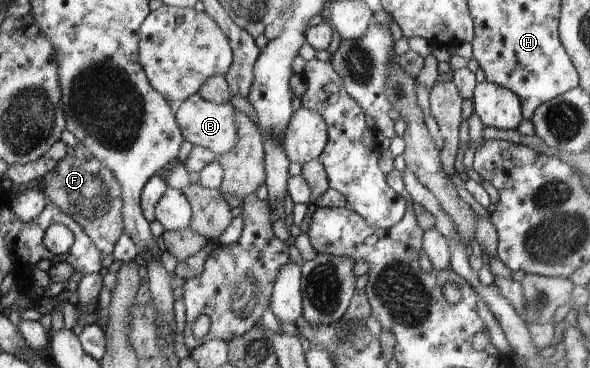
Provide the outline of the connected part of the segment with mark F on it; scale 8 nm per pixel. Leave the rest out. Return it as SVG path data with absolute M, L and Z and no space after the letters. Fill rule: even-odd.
M65 155L56 164L54 171L49 171L42 178L44 195L49 197L52 204L57 205L65 214L73 217L84 227L85 233L109 261L115 241L123 235L121 215L124 215L123 187L113 171L95 157L85 161Z

